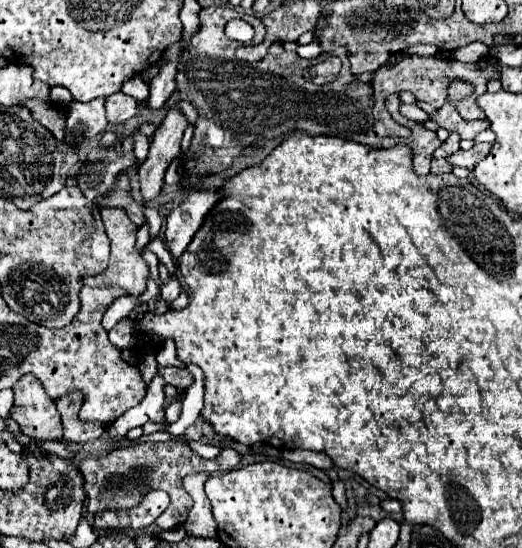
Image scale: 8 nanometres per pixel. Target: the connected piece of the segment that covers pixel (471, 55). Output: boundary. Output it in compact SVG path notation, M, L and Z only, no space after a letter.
M474 41L474 43L470 43L470 45L466 45L466 47L460 47L460 49L456 49L454 51L454 59L458 59L458 61L476 61L478 57L486 57L488 55L488 45L484 45L484 43L480 43L480 41Z

